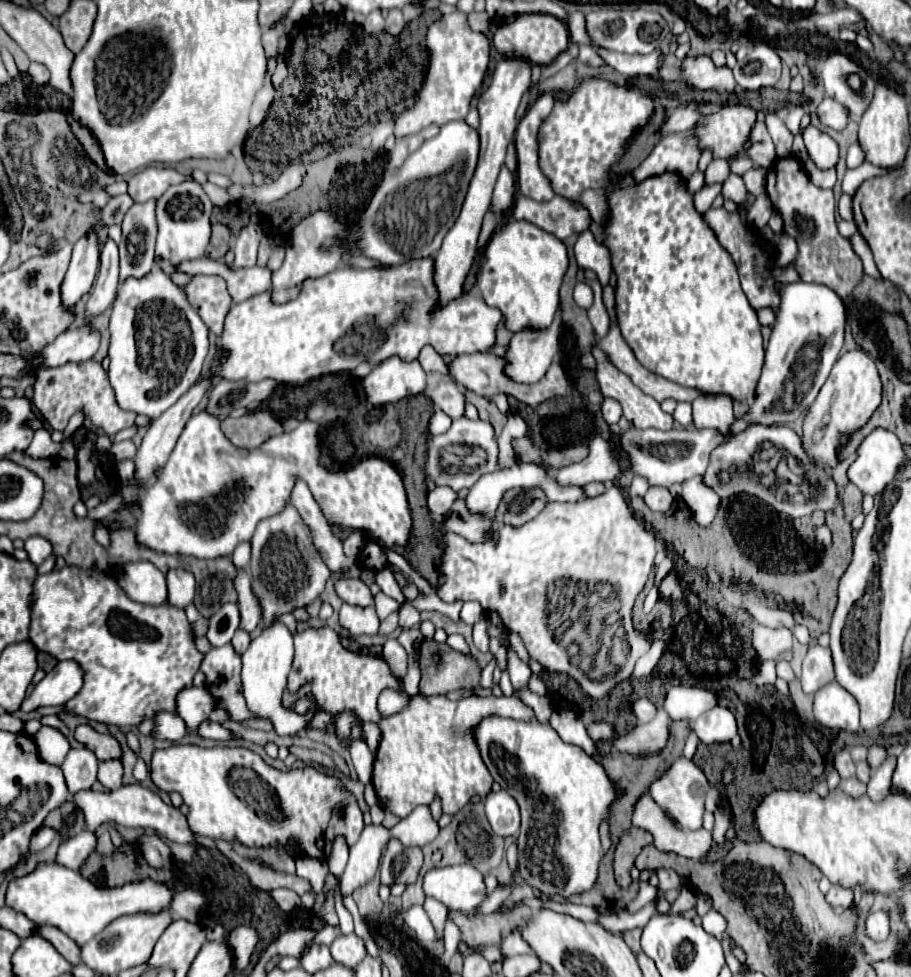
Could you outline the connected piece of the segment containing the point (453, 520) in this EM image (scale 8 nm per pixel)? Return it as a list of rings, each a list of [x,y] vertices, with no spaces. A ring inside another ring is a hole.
[[[456,500],[452,504],[452,508],[444,514],[444,526],[462,538],[468,538],[468,542],[484,542],[484,538],[488,538],[494,528],[490,518],[472,514],[466,506],[466,500]]]

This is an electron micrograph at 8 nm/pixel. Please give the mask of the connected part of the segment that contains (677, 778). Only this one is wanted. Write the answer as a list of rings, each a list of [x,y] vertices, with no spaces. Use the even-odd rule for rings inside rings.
[[[678,758],[662,778],[658,778],[656,782],[652,782],[652,786],[650,786],[650,796],[652,796],[654,802],[656,802],[662,810],[666,810],[682,828],[686,828],[686,830],[698,830],[698,828],[702,828],[704,796],[706,796],[708,788],[710,788],[710,784],[708,784],[704,772],[702,772],[692,760]]]

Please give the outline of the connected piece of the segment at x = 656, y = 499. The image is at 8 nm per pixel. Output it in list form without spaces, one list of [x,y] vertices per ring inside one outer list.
[[[652,486],[646,494],[644,494],[644,504],[654,510],[654,512],[666,512],[672,506],[674,498],[668,492],[668,488],[662,486]]]

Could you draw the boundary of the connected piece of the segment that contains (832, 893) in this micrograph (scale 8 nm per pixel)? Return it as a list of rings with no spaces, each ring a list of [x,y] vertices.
[[[832,886],[826,894],[826,902],[832,906],[832,908],[850,908],[852,906],[852,890],[848,888],[842,888],[842,886]]]

